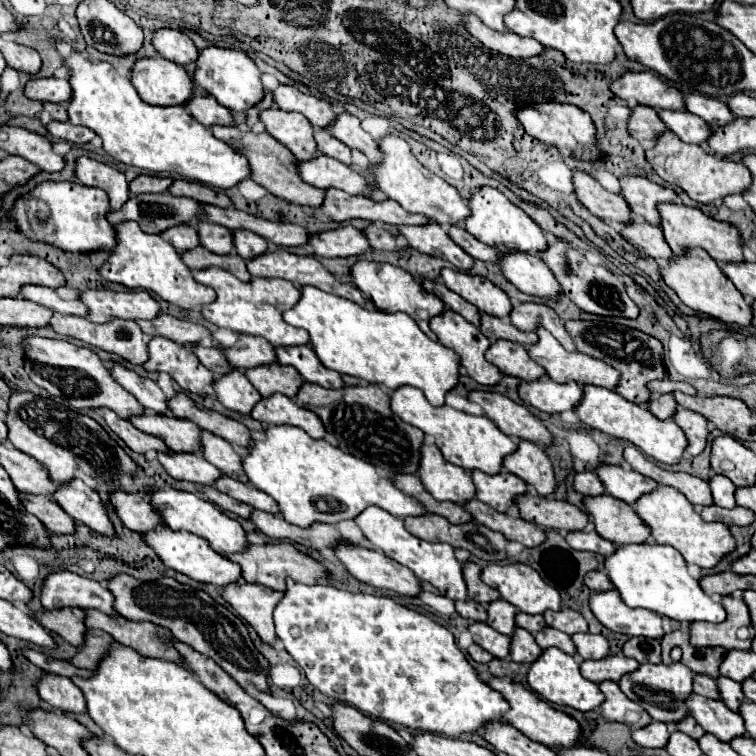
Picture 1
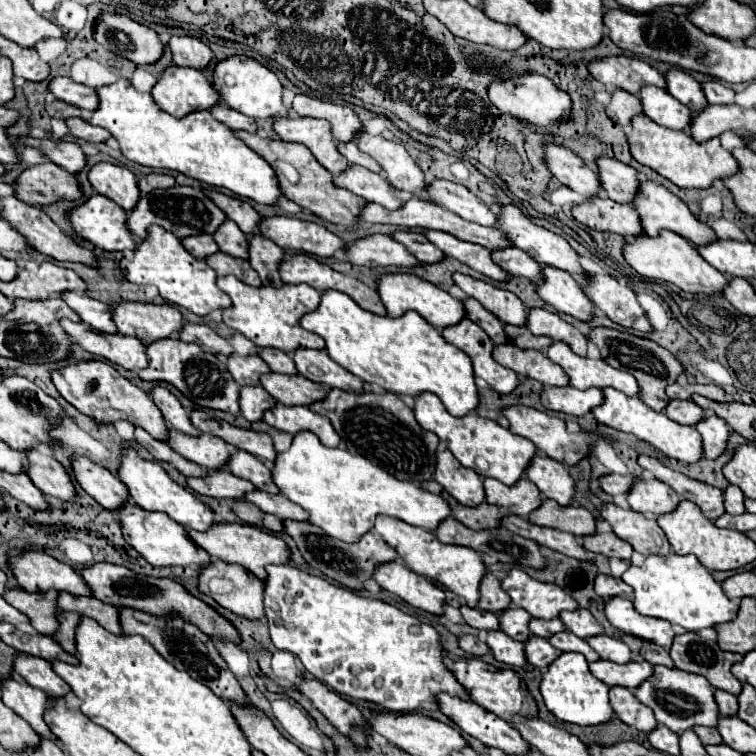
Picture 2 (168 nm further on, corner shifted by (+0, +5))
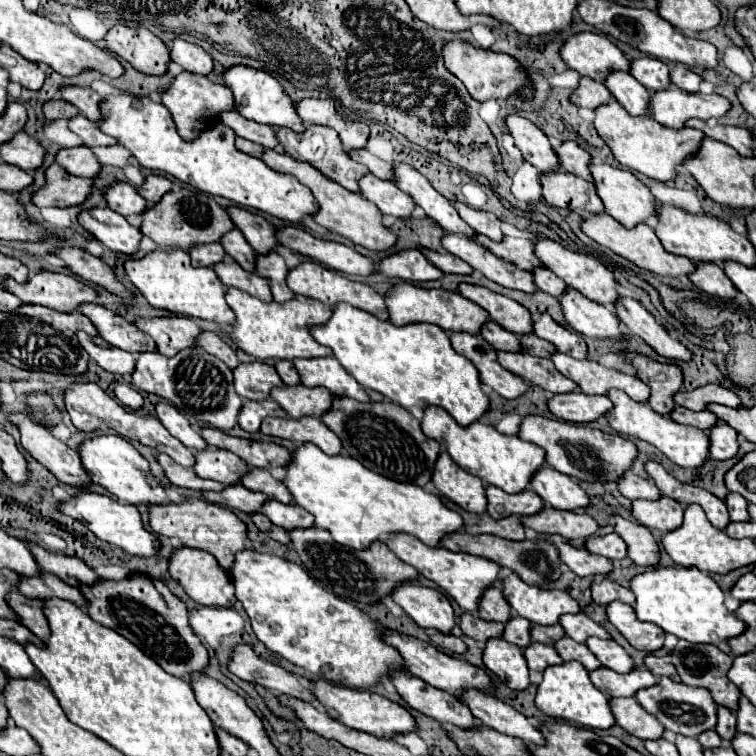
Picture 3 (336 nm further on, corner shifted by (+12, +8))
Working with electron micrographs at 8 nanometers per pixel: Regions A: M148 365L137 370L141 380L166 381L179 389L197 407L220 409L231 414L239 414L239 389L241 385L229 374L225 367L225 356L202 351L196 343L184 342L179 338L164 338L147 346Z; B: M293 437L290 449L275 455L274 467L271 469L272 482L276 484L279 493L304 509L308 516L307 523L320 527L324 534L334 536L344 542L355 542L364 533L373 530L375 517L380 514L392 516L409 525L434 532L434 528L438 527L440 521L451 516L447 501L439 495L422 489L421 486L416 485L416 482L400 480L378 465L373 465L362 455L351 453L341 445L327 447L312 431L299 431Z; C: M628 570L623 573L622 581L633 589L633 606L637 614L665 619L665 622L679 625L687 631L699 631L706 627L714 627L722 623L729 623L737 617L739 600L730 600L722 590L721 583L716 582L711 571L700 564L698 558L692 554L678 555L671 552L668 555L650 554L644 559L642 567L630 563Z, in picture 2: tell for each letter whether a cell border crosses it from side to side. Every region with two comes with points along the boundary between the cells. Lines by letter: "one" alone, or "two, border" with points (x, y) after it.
A: one
B: one
C: one

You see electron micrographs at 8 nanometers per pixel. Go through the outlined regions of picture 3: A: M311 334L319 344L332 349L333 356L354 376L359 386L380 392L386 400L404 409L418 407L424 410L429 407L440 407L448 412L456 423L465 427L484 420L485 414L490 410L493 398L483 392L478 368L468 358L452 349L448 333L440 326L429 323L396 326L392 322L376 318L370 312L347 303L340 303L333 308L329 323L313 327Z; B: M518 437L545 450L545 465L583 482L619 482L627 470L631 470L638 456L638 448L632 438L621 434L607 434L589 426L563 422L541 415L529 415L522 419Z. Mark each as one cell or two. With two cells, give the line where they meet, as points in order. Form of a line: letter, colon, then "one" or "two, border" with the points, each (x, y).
A: one
B: one

